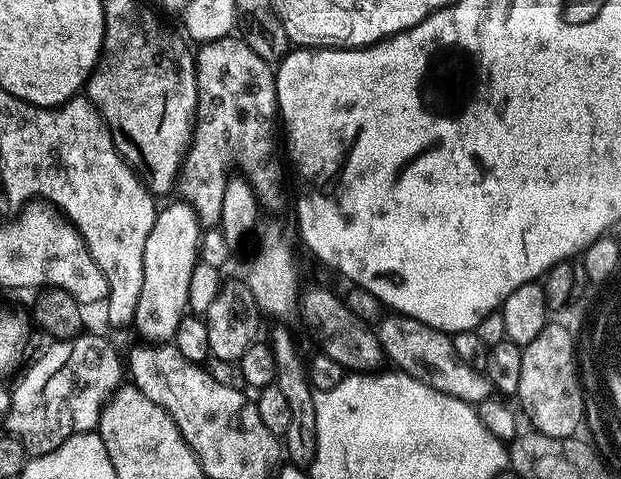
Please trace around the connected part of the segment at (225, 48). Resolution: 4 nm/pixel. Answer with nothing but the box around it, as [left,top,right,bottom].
[177,34,279,225]

